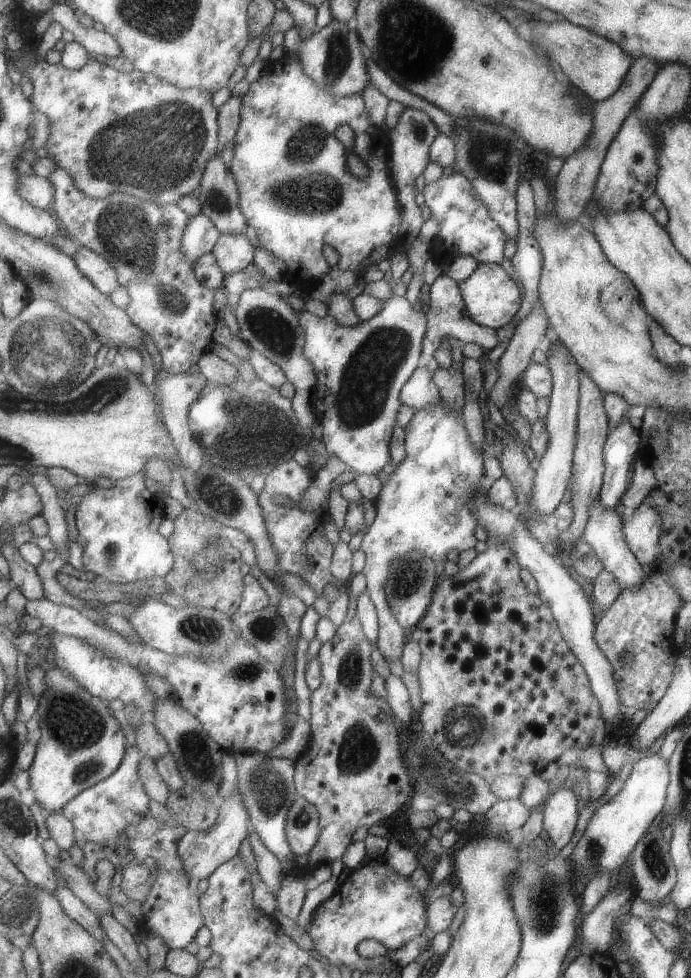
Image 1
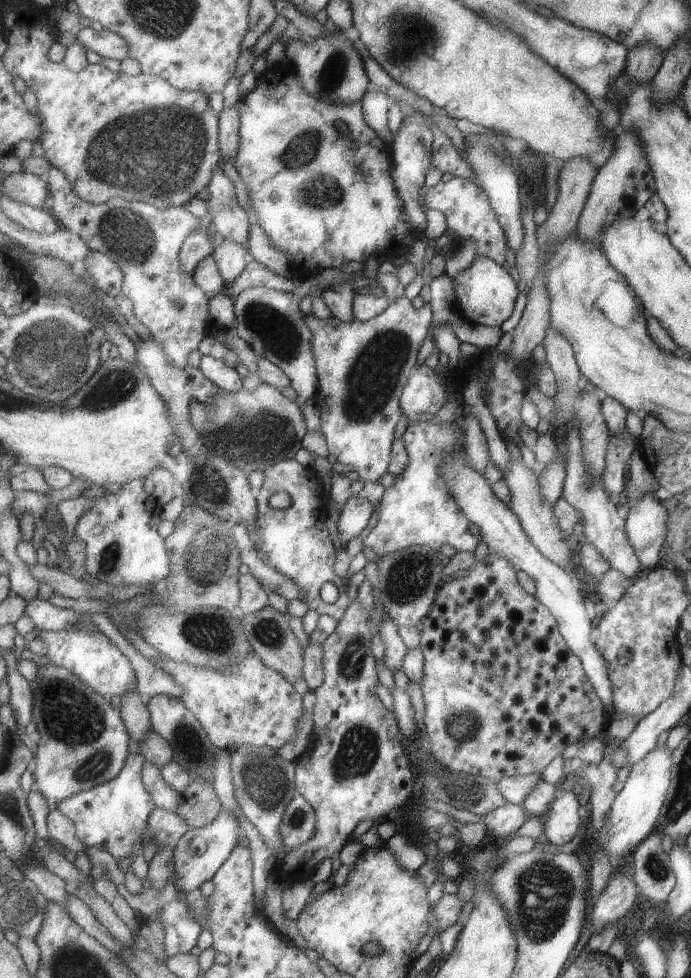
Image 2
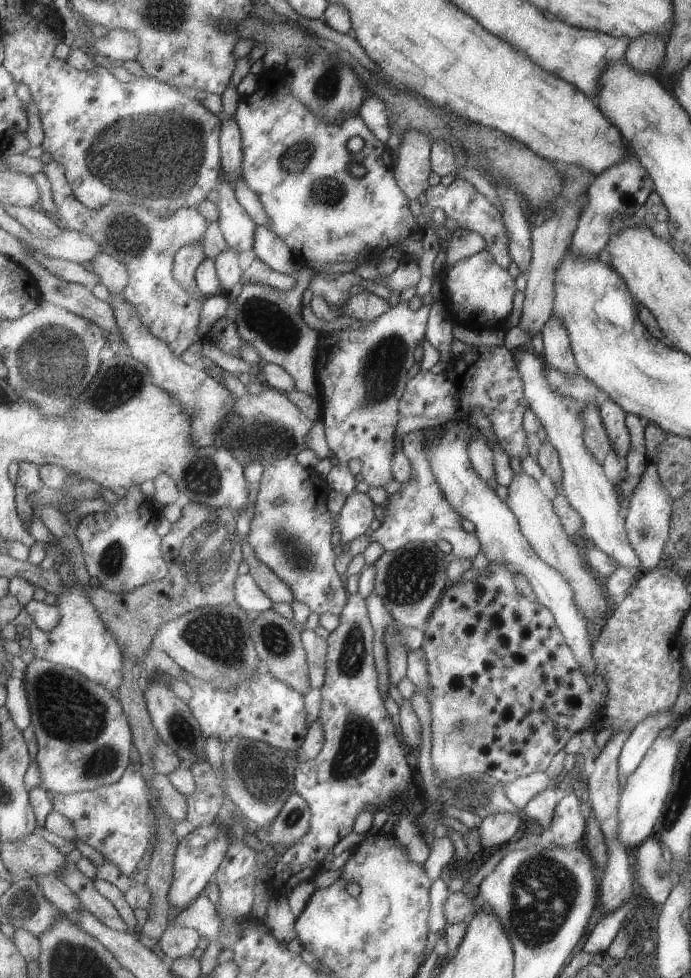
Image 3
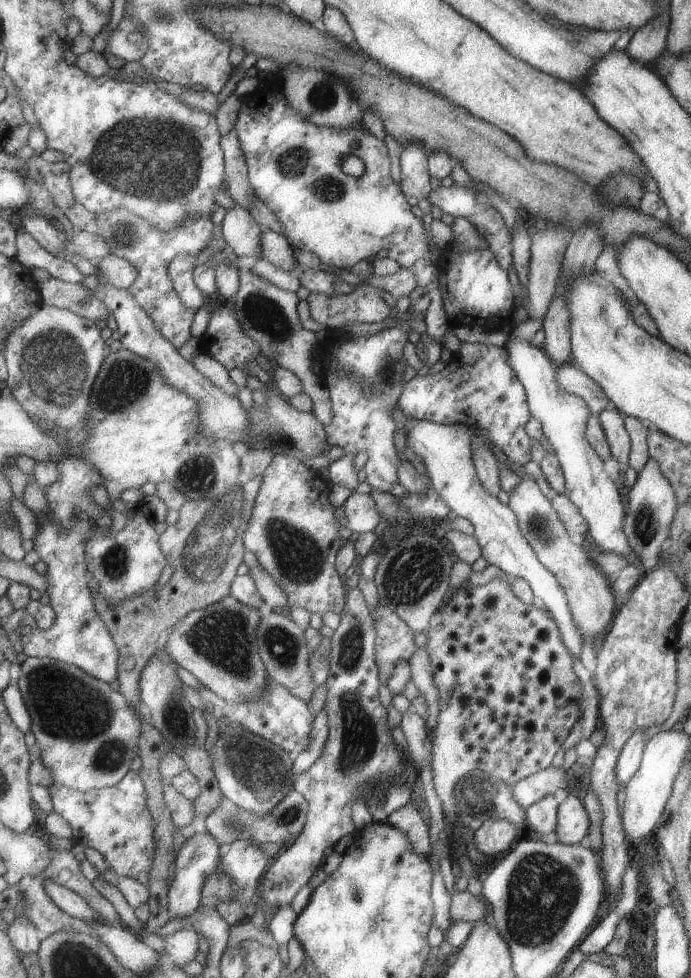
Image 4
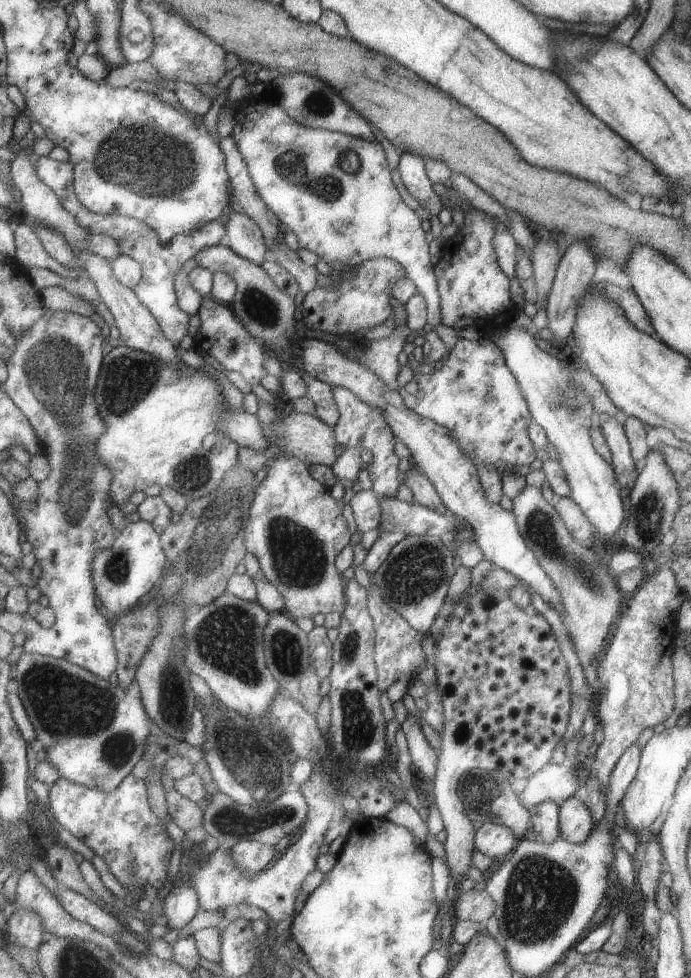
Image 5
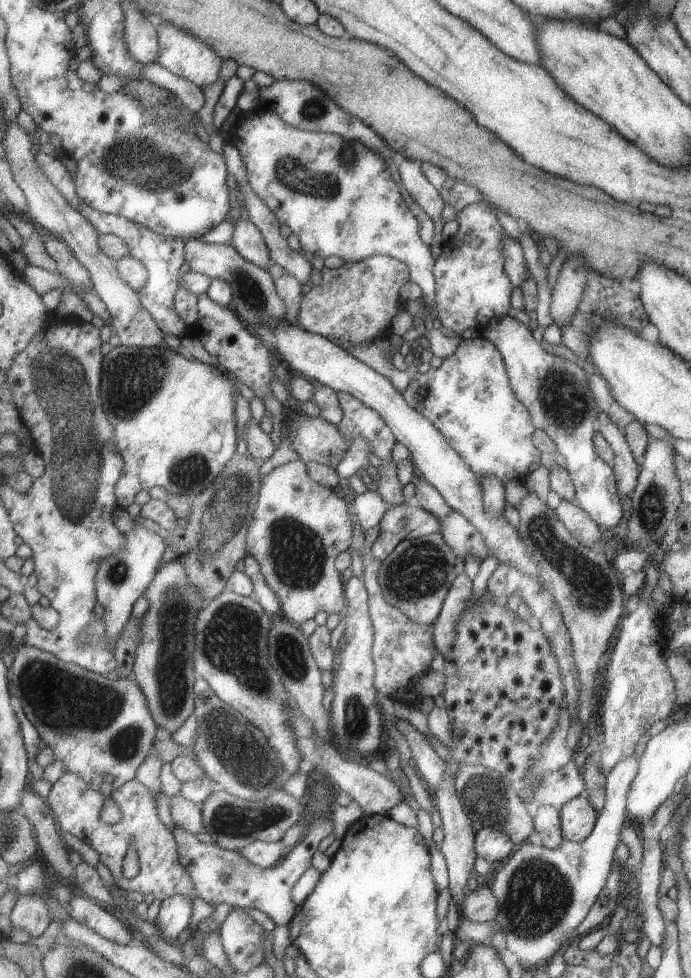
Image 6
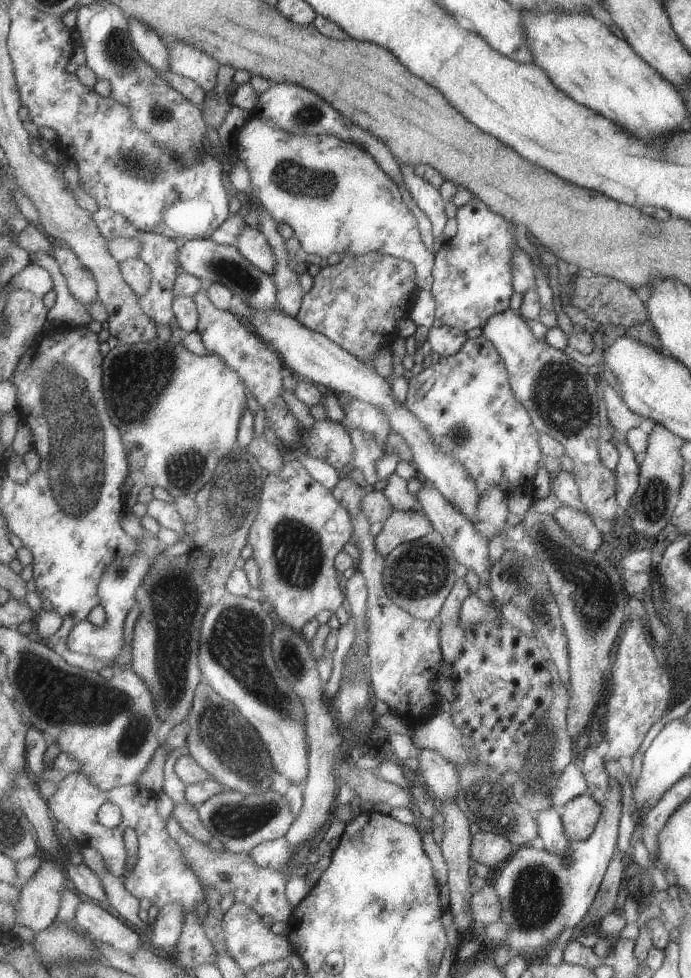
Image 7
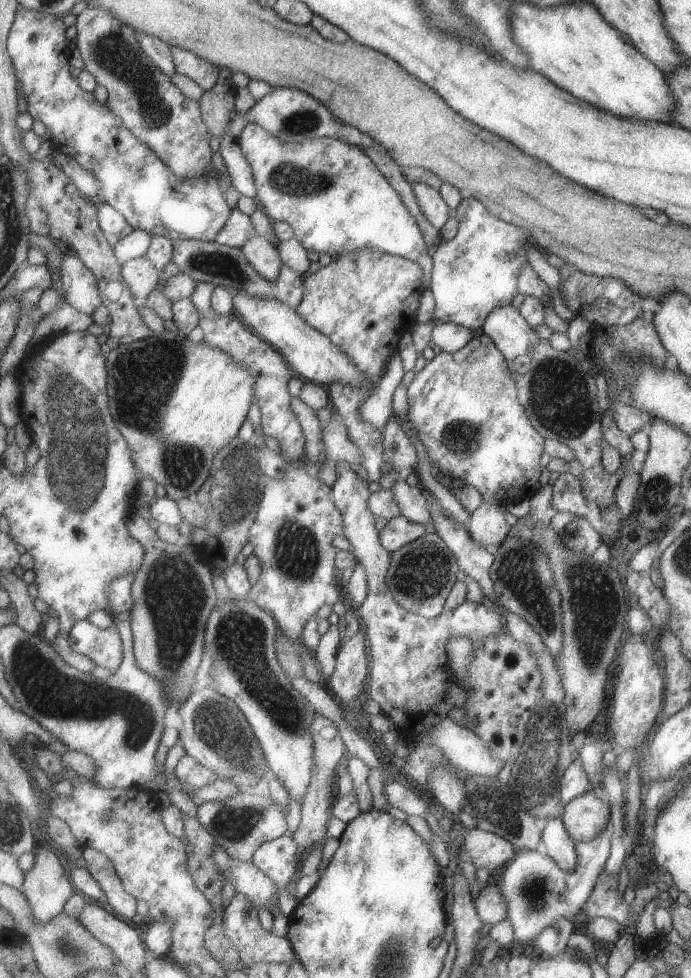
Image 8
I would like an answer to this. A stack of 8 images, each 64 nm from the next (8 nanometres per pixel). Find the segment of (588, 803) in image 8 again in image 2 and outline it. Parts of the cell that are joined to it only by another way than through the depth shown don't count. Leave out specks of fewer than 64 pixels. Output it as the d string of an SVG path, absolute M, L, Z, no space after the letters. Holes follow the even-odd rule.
M567 791L562 797L554 801L551 812L543 822L544 832L553 845L562 846L571 843L577 836L581 818L577 816L577 794Z

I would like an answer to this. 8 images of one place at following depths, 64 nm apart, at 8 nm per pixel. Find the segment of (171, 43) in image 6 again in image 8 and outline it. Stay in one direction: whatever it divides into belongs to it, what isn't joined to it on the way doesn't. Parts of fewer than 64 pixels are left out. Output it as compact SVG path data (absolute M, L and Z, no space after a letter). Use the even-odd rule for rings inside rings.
M173 48L174 61L179 74L188 76L205 91L211 91L220 78L220 68L199 58L197 54L181 48Z

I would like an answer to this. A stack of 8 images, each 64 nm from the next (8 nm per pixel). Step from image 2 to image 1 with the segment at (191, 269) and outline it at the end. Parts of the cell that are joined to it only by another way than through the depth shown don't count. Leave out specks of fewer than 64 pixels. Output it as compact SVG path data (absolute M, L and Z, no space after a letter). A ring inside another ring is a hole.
M195 215L185 231L182 251L188 261L194 264L207 253L213 253L222 232L215 226L210 216Z

